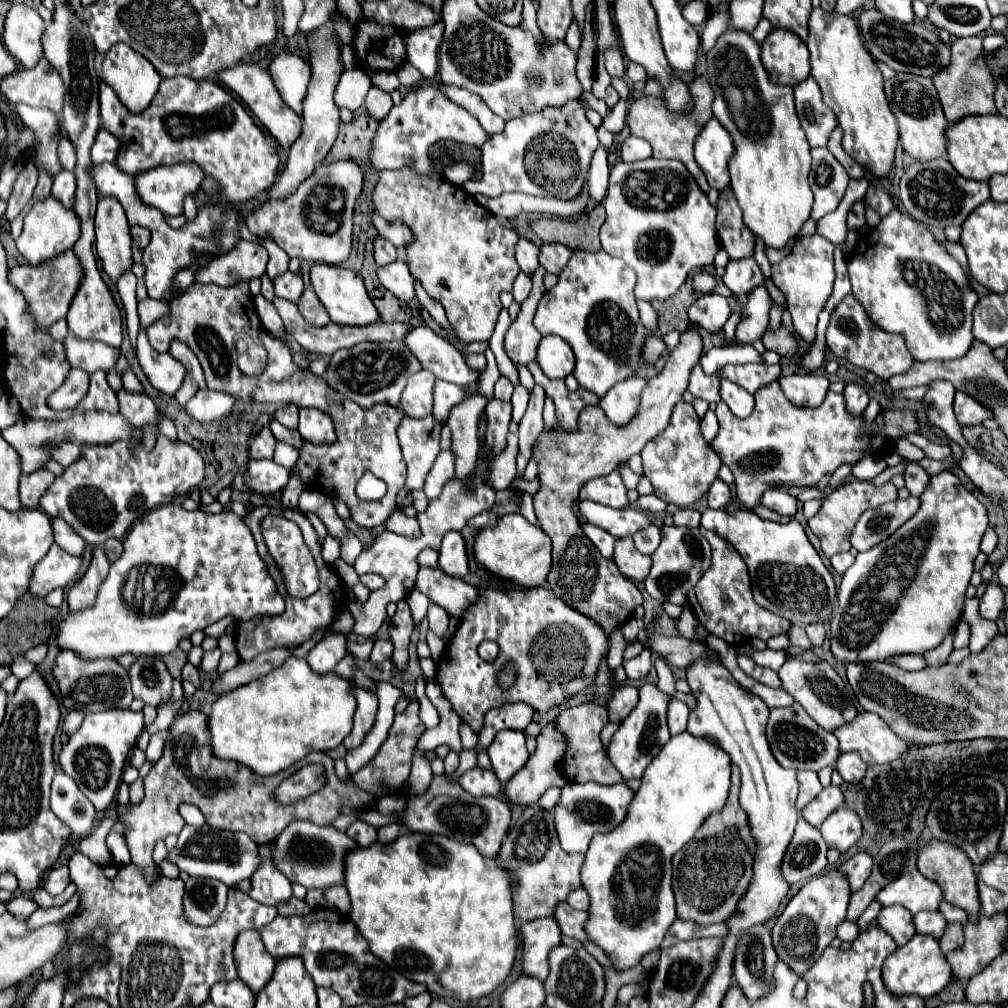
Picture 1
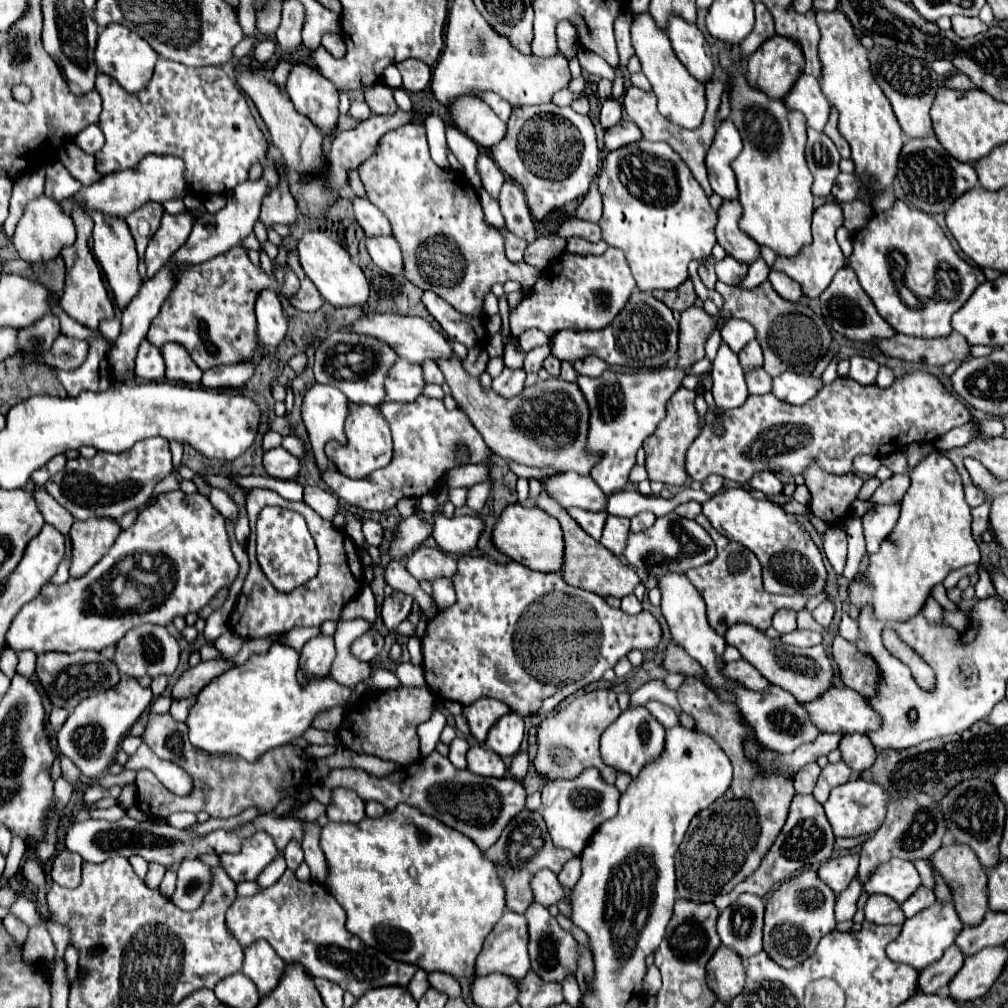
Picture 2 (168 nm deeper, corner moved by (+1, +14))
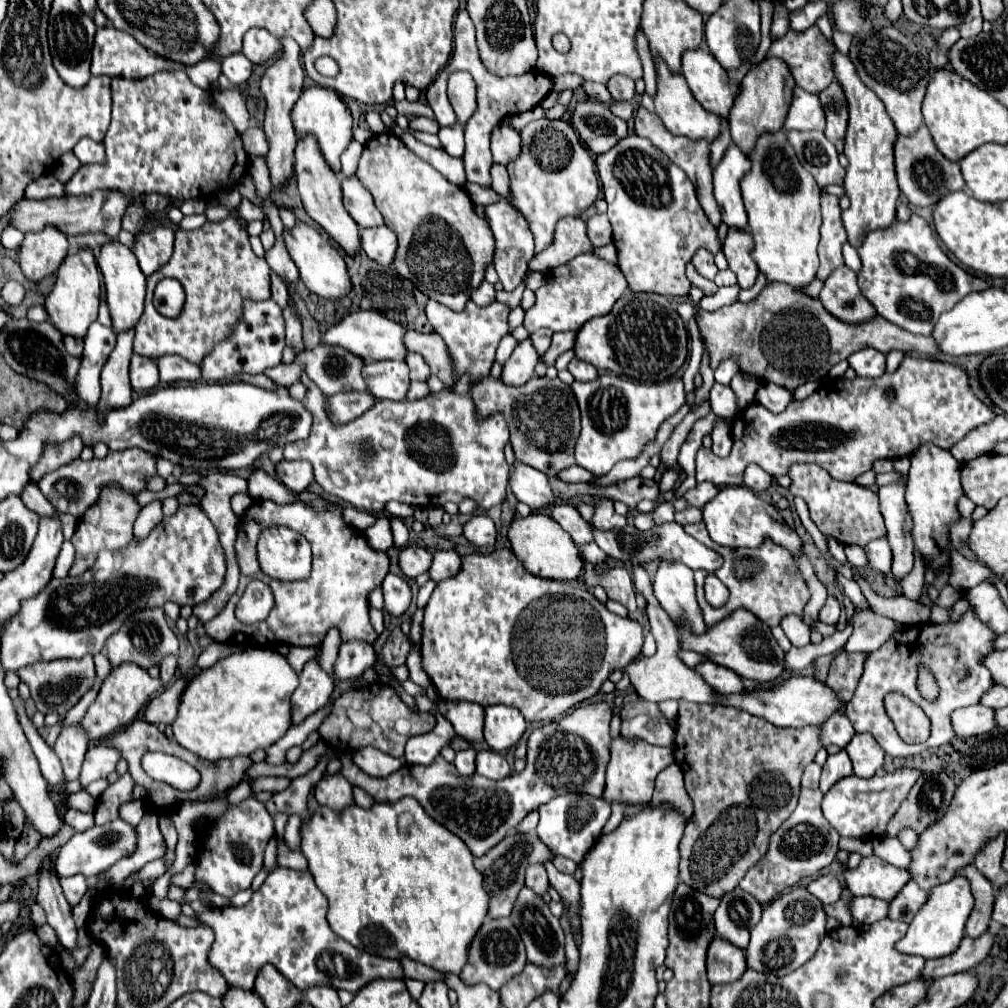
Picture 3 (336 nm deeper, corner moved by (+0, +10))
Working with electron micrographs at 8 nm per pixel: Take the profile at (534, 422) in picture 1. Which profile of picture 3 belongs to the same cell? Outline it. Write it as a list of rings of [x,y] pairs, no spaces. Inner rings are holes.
[[[559,332],[559,334],[553,334],[553,342],[551,342],[547,354],[543,354],[539,360],[541,360],[545,366],[553,366],[555,360],[557,360],[557,356],[563,354],[565,350],[569,350],[569,348],[573,346],[575,334],[577,334],[577,332]]]

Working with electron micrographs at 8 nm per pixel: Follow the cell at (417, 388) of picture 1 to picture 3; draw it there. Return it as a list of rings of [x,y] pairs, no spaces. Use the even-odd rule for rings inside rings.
[[[403,360],[369,362],[363,368],[363,378],[367,388],[375,398],[385,400],[405,400],[411,380],[407,378],[407,364]]]

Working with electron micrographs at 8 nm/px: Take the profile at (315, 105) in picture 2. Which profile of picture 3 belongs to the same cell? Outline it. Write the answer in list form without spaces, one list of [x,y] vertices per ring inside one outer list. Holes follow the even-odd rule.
[[[309,86],[301,92],[299,100],[295,102],[293,106],[293,112],[291,112],[291,118],[293,118],[293,126],[295,126],[295,134],[297,136],[305,136],[307,132],[311,132],[317,142],[319,142],[319,148],[327,160],[327,164],[339,172],[341,170],[341,162],[339,162],[339,156],[343,154],[343,150],[349,146],[349,142],[353,140],[351,136],[351,112],[349,108],[343,104],[343,100],[339,98],[337,92],[329,90],[329,88],[321,88],[321,86]]]

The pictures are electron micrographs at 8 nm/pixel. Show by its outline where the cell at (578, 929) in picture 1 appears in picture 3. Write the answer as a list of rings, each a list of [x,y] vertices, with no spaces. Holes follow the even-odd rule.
[[[533,864],[527,868],[527,880],[525,880],[527,888],[531,888],[535,894],[543,896],[549,890],[549,882],[547,882],[547,872],[541,864]]]

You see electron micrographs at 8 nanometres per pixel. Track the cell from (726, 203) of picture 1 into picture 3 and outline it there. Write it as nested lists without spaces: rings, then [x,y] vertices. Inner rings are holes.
[[[729,228],[727,238],[723,242],[723,254],[729,262],[729,268],[735,272],[737,284],[741,288],[751,288],[759,274],[759,270],[755,270],[755,260],[749,254],[751,246],[753,246],[753,238],[747,230]]]

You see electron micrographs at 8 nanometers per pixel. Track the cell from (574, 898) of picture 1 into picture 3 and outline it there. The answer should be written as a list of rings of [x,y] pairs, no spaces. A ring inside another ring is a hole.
[[[555,856],[553,864],[559,872],[565,872],[565,874],[575,874],[575,870],[577,870],[577,864],[569,858],[563,858],[563,856]]]

